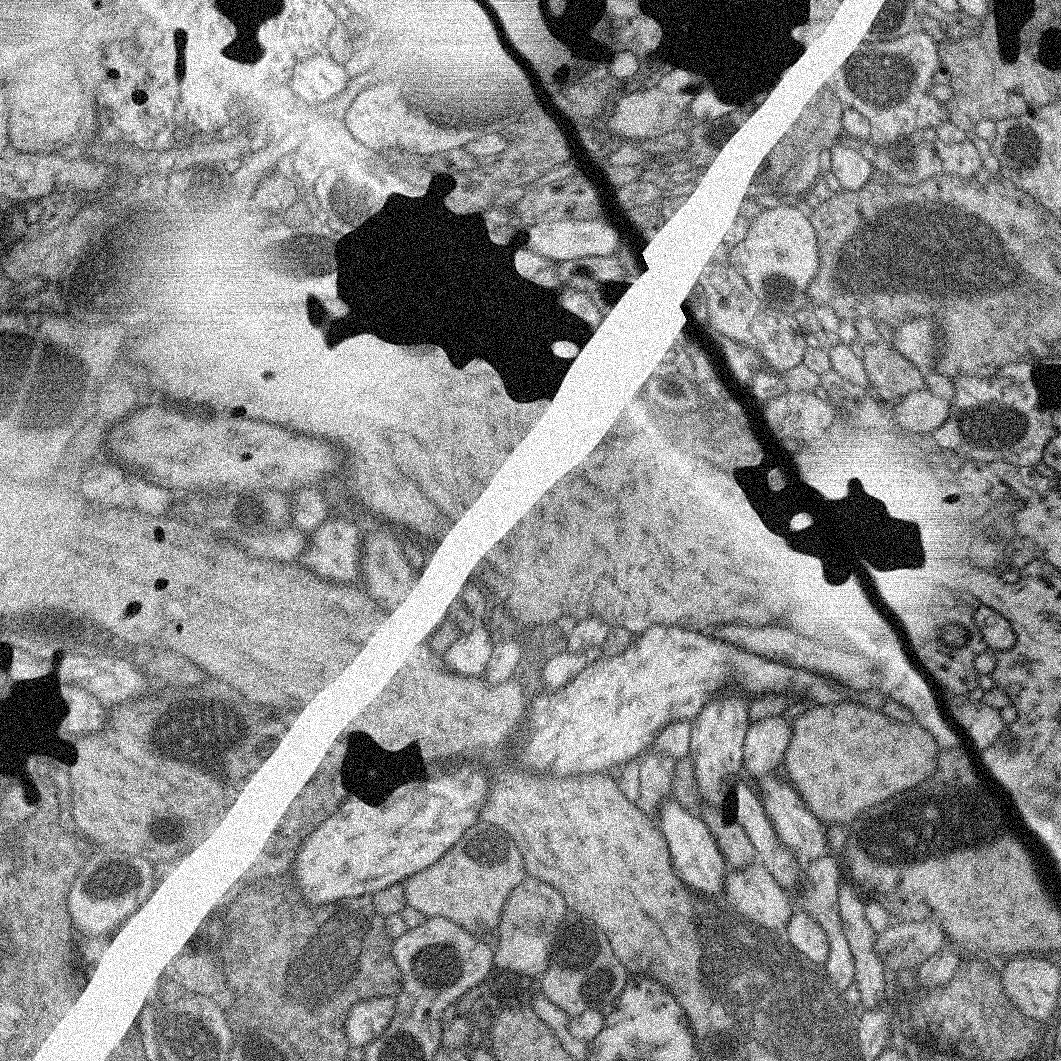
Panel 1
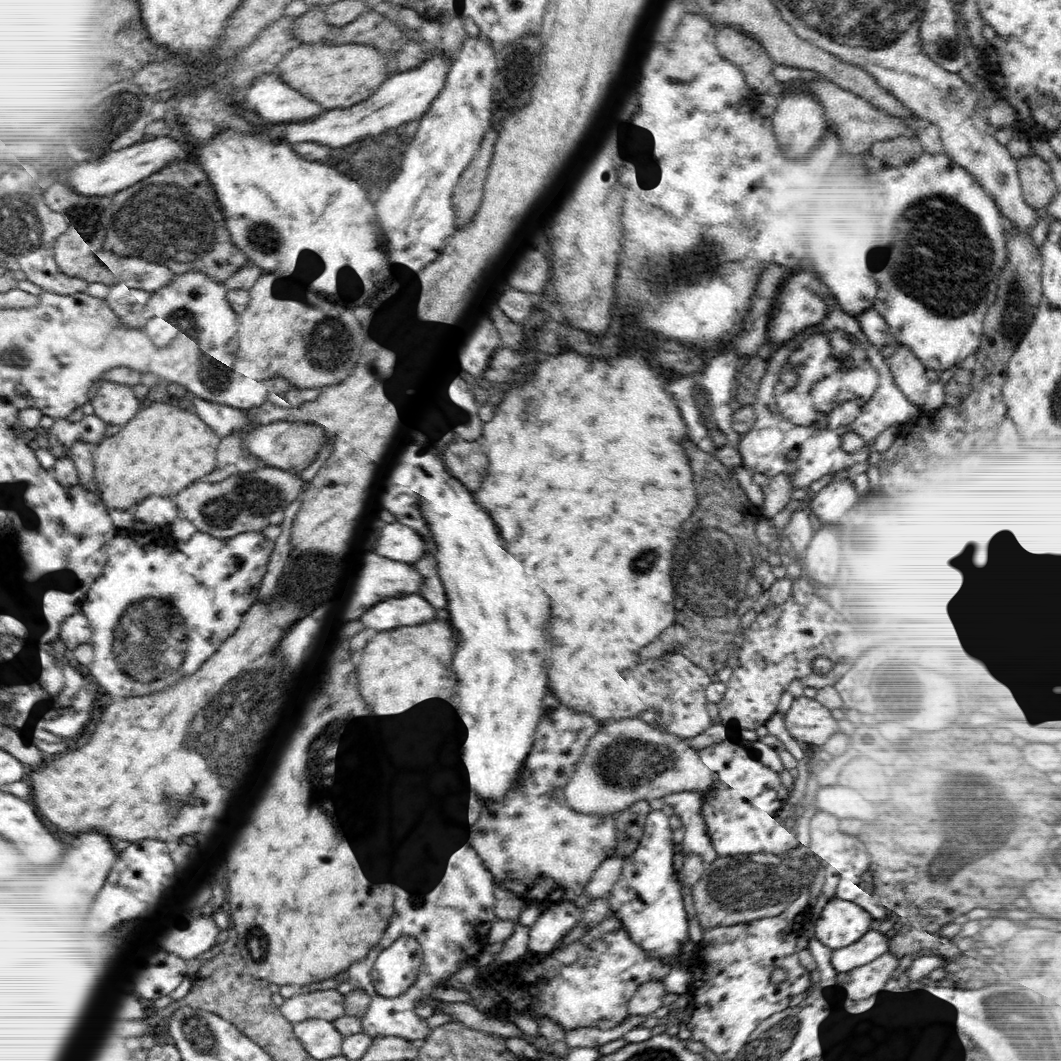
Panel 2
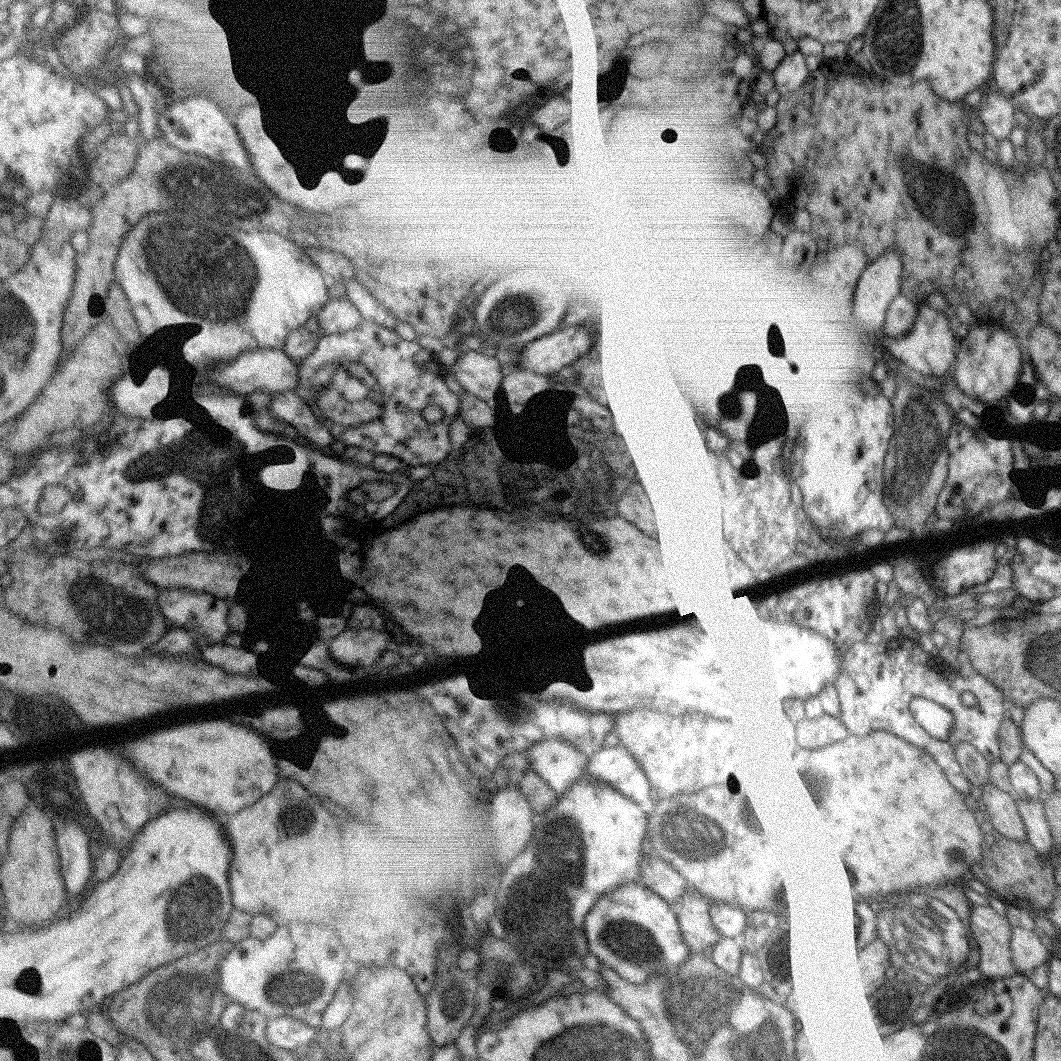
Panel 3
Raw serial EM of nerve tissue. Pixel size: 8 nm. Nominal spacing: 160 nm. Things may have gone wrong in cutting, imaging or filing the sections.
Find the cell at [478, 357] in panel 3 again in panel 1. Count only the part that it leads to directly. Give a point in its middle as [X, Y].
[522, 263]

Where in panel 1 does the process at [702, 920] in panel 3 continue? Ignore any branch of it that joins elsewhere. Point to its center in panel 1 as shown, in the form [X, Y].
[757, 896]

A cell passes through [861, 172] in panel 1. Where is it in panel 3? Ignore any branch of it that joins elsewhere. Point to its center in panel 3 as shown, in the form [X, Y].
[792, 72]

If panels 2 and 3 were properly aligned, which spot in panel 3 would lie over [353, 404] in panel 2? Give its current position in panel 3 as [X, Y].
[372, 784]

